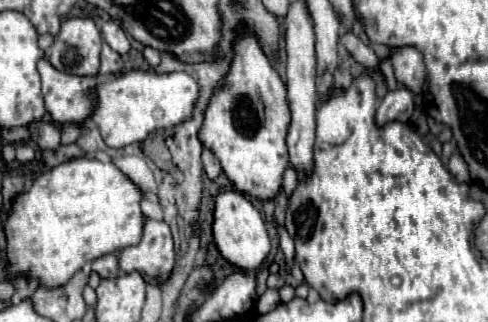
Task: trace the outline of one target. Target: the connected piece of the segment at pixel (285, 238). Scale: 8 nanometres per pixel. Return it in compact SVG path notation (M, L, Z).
M277 228L277 232L279 232L279 246L281 246L281 252L285 254L287 270L291 272L291 268L293 268L293 240L291 240L291 236L287 234L285 228Z

